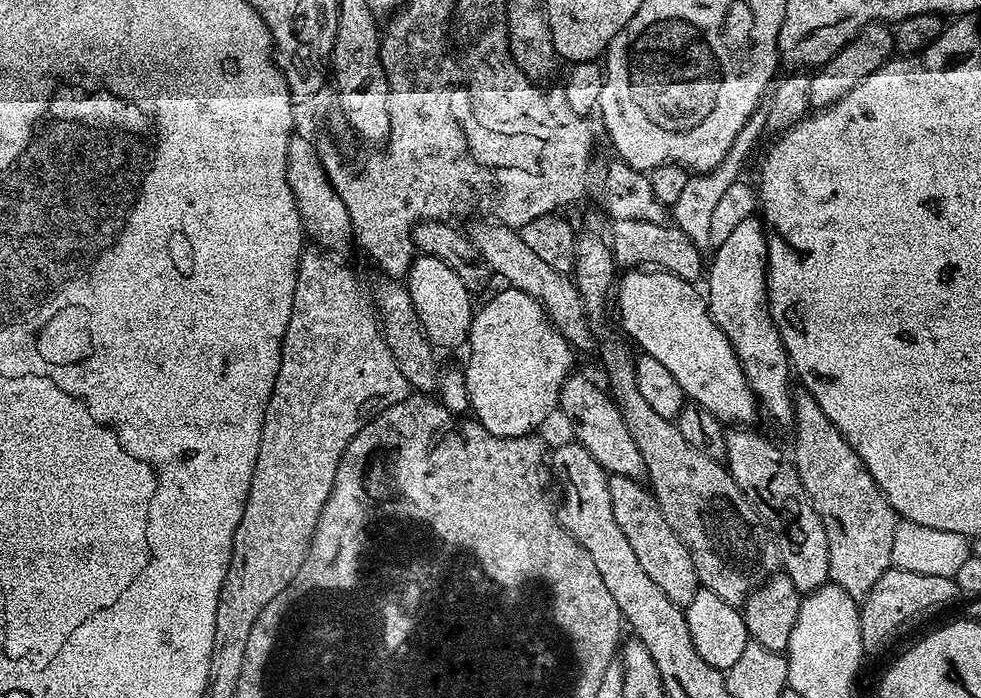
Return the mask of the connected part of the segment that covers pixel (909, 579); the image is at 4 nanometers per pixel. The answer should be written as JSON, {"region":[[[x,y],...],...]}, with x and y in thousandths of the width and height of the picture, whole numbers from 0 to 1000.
{"region":[[[905,814],[895,834],[880,855],[876,867],[878,891],[878,920],[882,936],[888,937],[912,900],[920,897],[925,888],[946,877],[949,871],[962,871],[975,858],[980,858],[979,841],[969,825],[956,822],[928,822],[928,817]]]}

